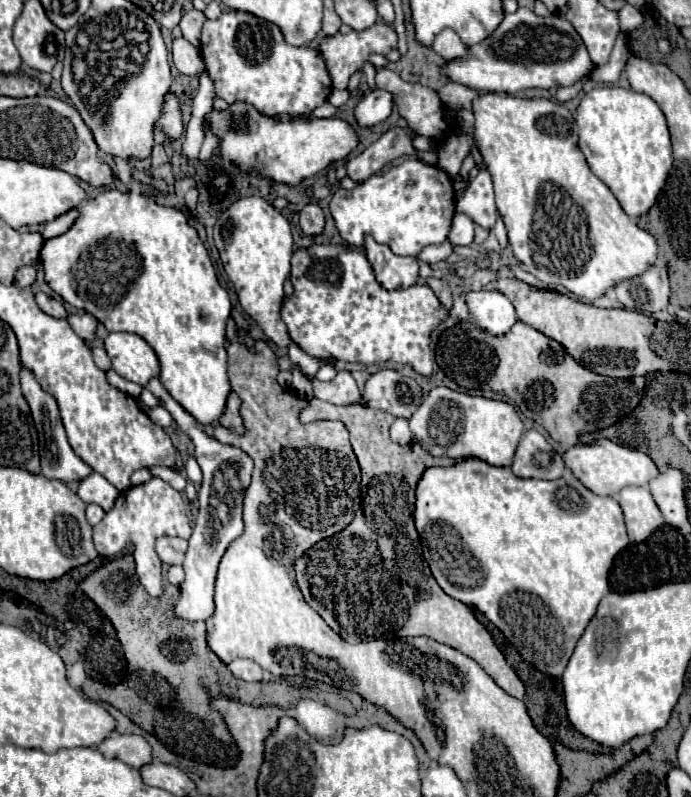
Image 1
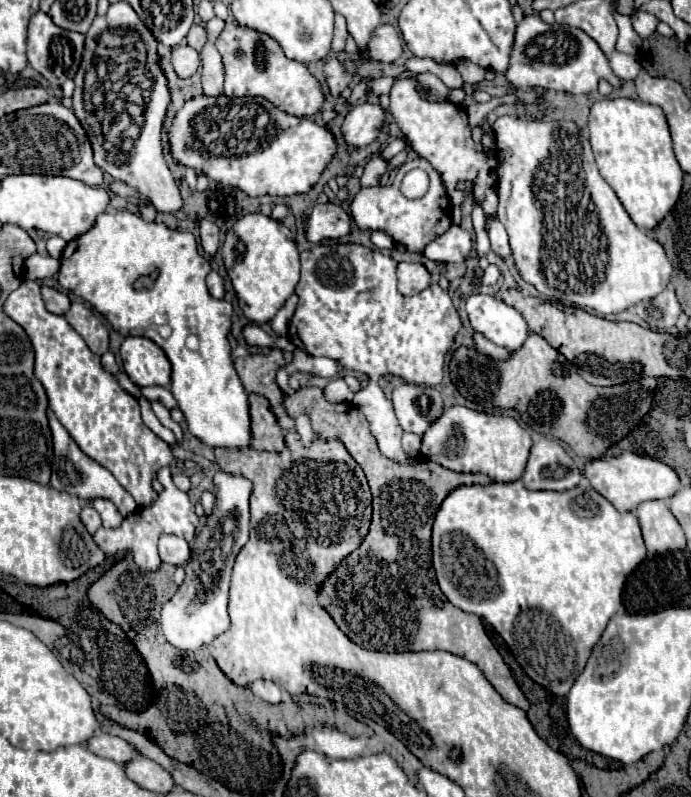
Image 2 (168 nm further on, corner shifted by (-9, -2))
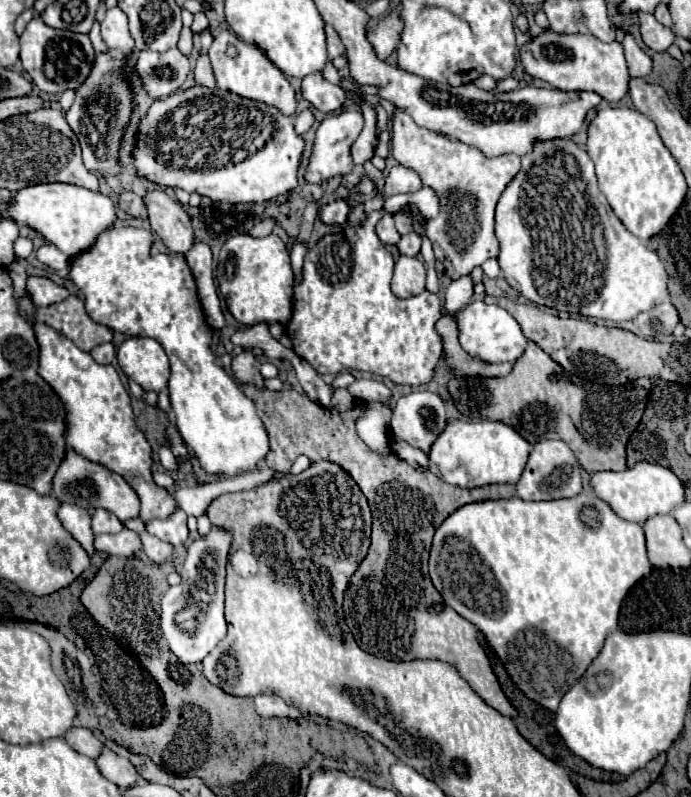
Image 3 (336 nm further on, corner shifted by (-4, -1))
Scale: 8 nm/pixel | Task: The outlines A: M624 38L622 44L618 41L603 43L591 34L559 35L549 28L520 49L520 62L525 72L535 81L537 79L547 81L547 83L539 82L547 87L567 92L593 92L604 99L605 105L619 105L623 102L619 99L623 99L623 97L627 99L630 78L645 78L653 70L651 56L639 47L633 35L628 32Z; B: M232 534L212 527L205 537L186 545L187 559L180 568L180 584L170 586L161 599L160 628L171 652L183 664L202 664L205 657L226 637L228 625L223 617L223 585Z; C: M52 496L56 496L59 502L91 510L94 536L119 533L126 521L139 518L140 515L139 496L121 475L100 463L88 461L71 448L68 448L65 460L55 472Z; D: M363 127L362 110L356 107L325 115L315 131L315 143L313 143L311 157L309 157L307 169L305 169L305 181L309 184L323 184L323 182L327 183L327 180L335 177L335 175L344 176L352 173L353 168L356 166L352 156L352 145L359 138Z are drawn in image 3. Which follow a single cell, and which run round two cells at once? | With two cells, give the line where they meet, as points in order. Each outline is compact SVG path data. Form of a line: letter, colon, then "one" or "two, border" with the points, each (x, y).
A: two, border (622, 44), (623, 56), (630, 77)
B: one
C: two, border (92, 512), (97, 507), (104, 508), (124, 523)
D: one

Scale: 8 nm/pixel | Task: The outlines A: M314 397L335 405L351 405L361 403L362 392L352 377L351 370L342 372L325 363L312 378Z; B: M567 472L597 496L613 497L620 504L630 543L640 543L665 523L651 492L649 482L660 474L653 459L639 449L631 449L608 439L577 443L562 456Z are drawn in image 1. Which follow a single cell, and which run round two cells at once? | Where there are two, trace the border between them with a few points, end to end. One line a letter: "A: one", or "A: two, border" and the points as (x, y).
A: two, border (338, 370), (333, 379), (325, 382), (313, 377)
B: two, border (647, 485), (625, 486), (612, 496)

